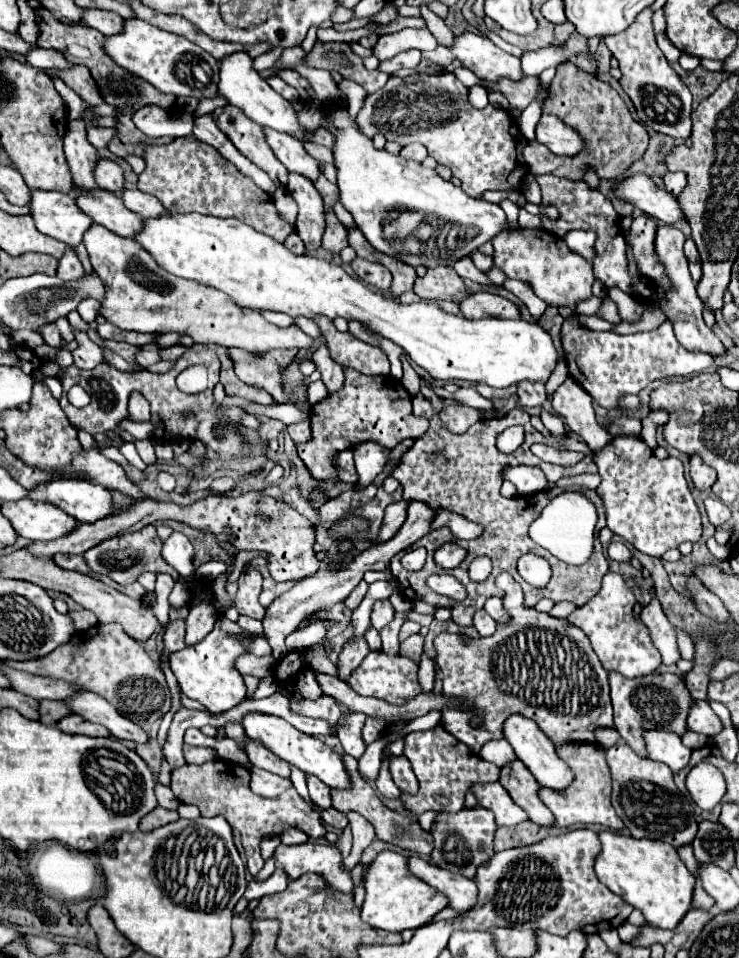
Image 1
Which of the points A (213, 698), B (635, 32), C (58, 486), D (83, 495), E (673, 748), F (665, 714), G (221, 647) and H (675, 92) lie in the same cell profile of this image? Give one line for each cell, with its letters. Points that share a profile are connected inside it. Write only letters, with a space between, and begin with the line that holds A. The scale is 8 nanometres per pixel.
A G
B H
C D
E
F

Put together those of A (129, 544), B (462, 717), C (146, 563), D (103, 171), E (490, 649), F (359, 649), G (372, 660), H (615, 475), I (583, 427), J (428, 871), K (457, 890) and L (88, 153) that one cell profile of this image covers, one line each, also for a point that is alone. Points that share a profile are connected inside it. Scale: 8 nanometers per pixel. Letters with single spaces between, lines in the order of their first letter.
A C
B E
D
F
G
H
I
J K
L

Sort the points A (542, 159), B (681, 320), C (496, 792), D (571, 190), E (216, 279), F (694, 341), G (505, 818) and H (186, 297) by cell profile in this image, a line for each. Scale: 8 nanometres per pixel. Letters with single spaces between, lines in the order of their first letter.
A
B F
C G
D
E
H

